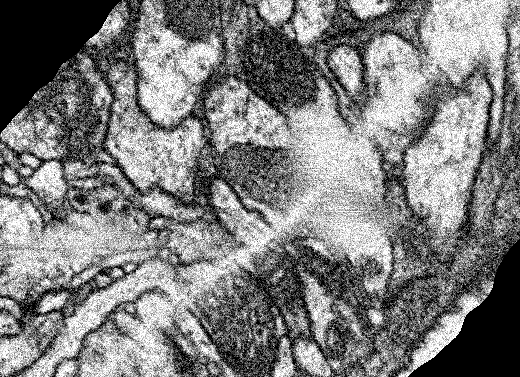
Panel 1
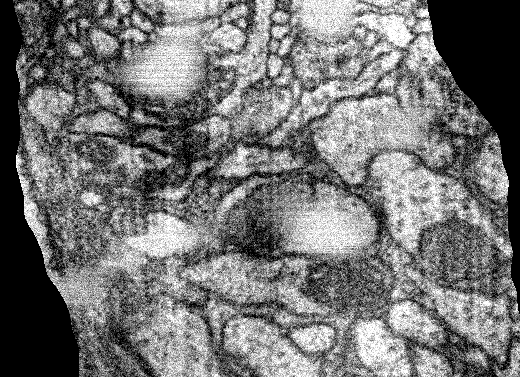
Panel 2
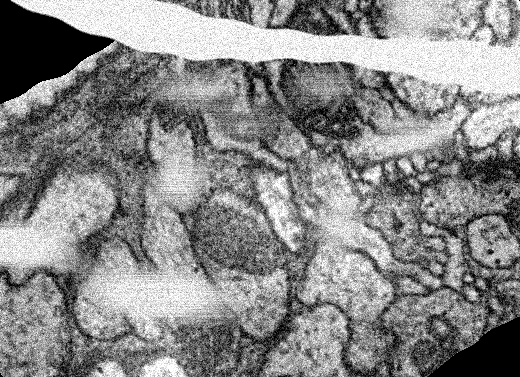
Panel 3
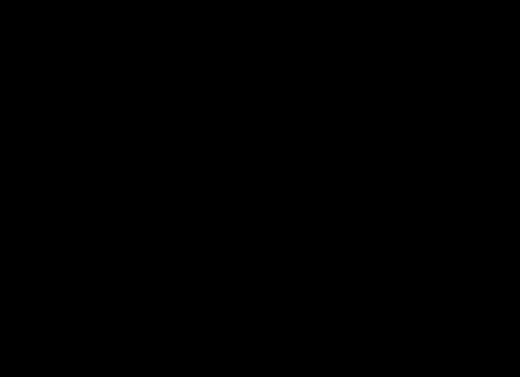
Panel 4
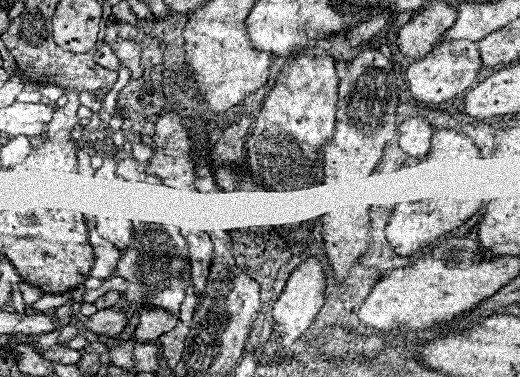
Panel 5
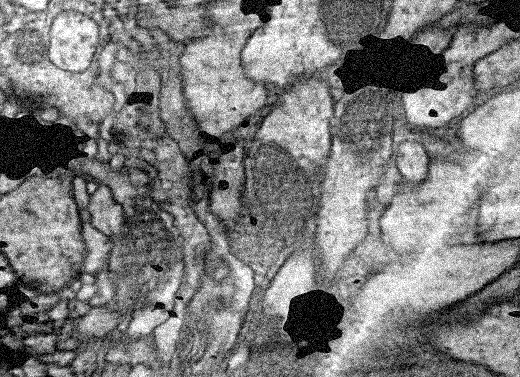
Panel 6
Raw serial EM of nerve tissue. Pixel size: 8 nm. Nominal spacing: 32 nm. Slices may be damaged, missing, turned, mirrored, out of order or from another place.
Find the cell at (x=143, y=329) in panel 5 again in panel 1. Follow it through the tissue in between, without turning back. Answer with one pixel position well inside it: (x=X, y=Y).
(x=282, y=373)

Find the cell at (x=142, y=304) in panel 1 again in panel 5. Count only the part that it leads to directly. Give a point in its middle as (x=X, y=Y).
(x=114, y=225)

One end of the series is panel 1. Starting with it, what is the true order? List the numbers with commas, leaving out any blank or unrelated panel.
1, 2, 3, 6, 5

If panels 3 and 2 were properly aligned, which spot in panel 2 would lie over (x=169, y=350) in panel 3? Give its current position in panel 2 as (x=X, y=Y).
(x=353, y=325)

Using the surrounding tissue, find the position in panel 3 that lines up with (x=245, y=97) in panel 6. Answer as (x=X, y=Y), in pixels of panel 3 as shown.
(x=318, y=290)

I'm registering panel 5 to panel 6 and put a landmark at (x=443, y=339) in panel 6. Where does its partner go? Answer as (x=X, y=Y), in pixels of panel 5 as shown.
(x=438, y=355)

